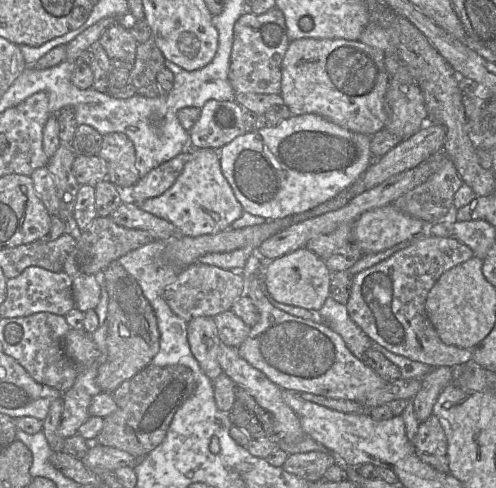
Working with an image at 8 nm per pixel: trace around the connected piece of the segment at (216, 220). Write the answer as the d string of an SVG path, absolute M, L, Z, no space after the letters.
M191 149L190 159L174 184L163 194L139 204L146 212L172 223L177 236L198 237L230 228L244 210L221 171L219 150Z

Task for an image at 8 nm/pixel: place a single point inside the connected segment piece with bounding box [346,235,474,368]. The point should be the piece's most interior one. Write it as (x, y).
(387, 301)

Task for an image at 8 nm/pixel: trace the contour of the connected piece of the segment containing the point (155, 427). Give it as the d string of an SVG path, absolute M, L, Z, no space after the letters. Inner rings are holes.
M147 366L112 392L117 408L104 418L96 442L141 459L163 441L174 414L195 390L196 380L193 371L187 366Z

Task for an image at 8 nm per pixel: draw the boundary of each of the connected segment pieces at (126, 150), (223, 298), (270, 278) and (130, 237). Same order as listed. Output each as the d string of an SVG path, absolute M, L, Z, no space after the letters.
M123 133L103 135L98 151L107 165L107 179L124 192L128 192L140 179L135 165L135 147Z
M194 263L182 269L161 294L171 310L186 322L195 317L214 317L231 310L233 303L243 295L246 295L246 280L240 272L203 263Z
M305 247L263 262L264 284L275 300L313 311L318 311L329 296L331 275L324 260Z
M97 215L84 229L80 231L76 241L75 254L78 270L81 273L100 275L112 262L121 256L141 246L155 241L154 236L145 230L127 228L118 225L109 216Z

